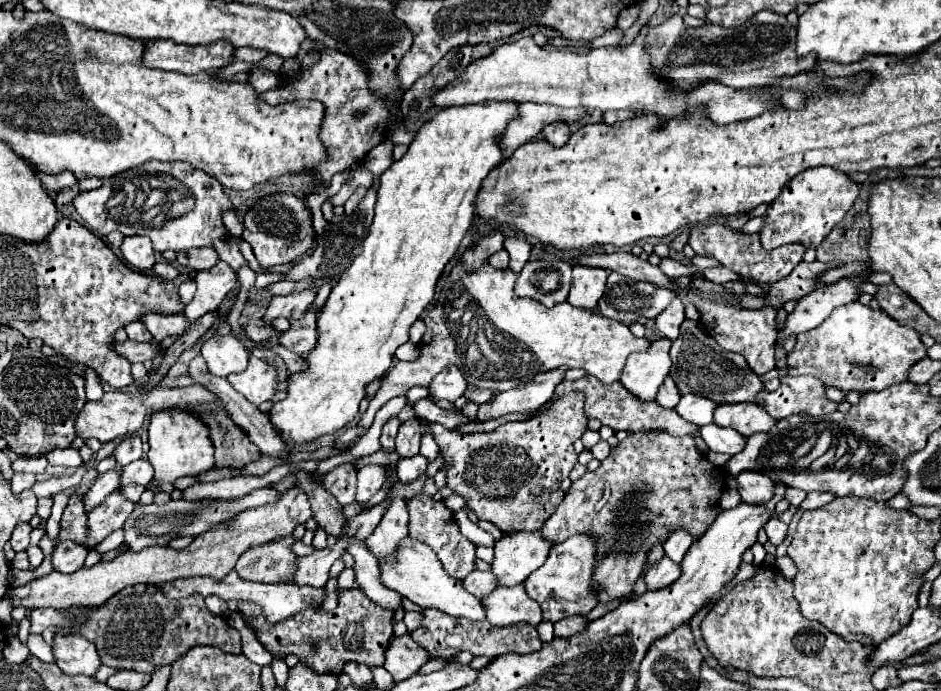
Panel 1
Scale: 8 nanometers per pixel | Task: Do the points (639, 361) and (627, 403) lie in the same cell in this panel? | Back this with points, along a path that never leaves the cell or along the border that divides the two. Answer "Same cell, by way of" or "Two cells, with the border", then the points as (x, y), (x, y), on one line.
Two cells, with the border (619, 381), (629, 390), (629, 393), (635, 394), (638, 398), (640, 398), (641, 401), (655, 400)

